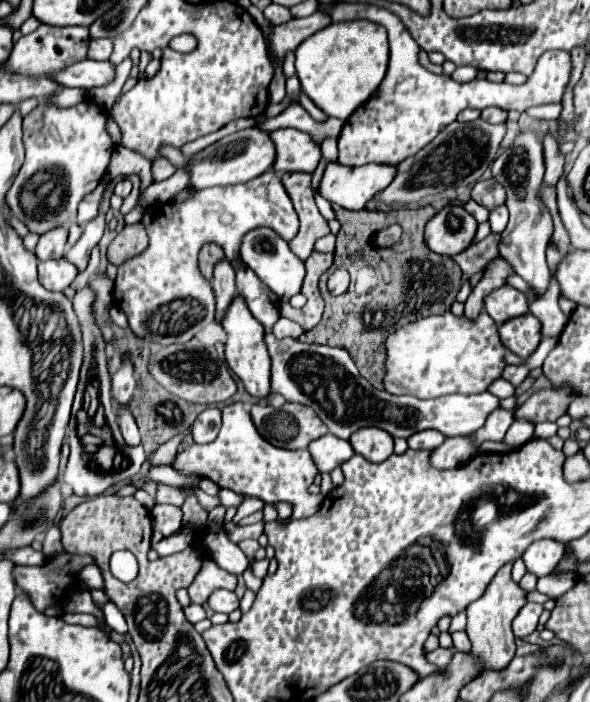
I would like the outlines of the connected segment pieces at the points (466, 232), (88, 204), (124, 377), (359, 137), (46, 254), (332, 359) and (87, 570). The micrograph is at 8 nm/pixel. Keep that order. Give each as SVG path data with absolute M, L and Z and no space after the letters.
M448 203L426 223L424 241L434 253L452 257L470 247L476 227L476 219L466 209Z
M108 179L102 181L102 183L94 189L94 193L90 193L88 197L82 199L82 203L80 203L80 207L78 207L78 223L80 223L80 225L86 225L88 221L92 221L92 217L96 217L98 207L100 207L100 197L102 197L106 185L108 185Z
M130 359L122 361L122 367L116 375L112 375L112 397L114 405L128 405L136 391L136 377Z
M340 3L328 7L332 21L348 19L370 19L388 29L390 41L390 63L384 81L378 91L360 105L352 117L344 123L344 129L338 137L338 161L346 167L360 167L366 163L386 163L398 165L412 153L418 153L428 141L432 141L446 125L456 121L462 109L474 105L474 109L499 107L504 111L516 110L524 113L532 105L542 103L560 103L564 87L570 79L570 53L568 51L548 51L544 53L534 73L522 85L490 83L486 79L474 79L470 83L456 83L452 77L434 75L424 69L418 61L420 45L412 39L404 23L390 9L372 5L372 3Z
M66 227L52 229L52 231L44 233L44 235L40 235L38 245L36 245L36 249L34 249L36 257L38 257L40 261L46 261L46 259L60 259L62 253L64 253L66 239L68 239L68 229L66 229Z
M272 331L264 333L264 343L272 357L272 391L286 397L290 403L300 403L316 411L328 431L340 439L350 439L360 427L378 427L392 437L408 439L410 435L436 429L446 437L470 435L478 431L492 409L498 407L498 397L492 393L476 395L444 395L436 399L418 399L412 395L392 395L374 389L356 369L348 351L328 345L308 345L298 339L276 339Z
M86 565L86 567L78 573L78 579L80 579L80 583L86 585L88 589L94 589L94 587L104 589L104 585L102 585L102 573L100 573L100 569L96 569L96 565Z

